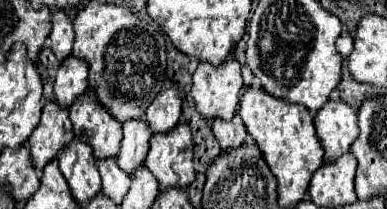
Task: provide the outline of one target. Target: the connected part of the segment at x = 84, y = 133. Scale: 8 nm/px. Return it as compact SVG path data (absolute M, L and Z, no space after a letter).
M87 88L69 106L69 118L73 122L75 136L93 146L95 158L117 156L121 146L121 124L101 106L93 88Z

